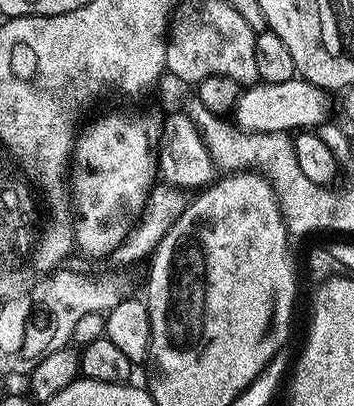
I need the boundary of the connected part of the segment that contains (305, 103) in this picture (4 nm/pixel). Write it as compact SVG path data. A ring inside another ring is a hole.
M300 77L287 83L258 83L248 86L237 100L235 121L244 129L257 132L313 131L333 117L330 90L320 89Z

